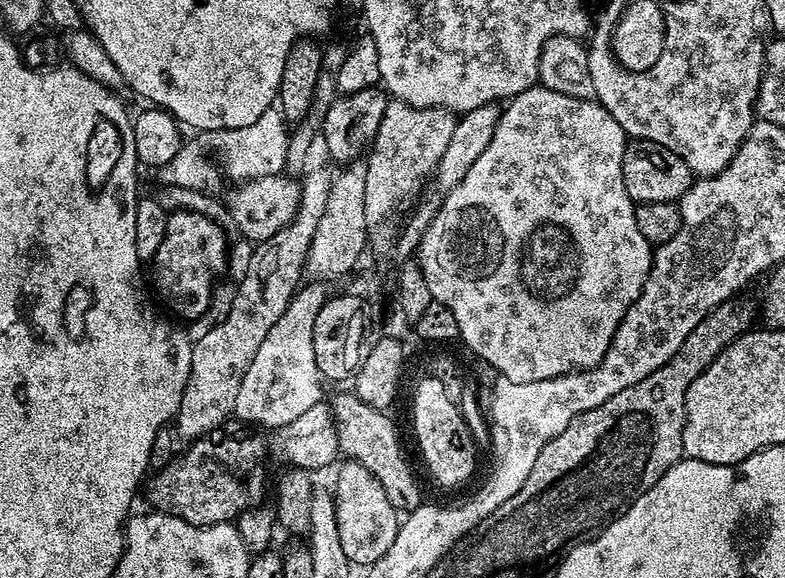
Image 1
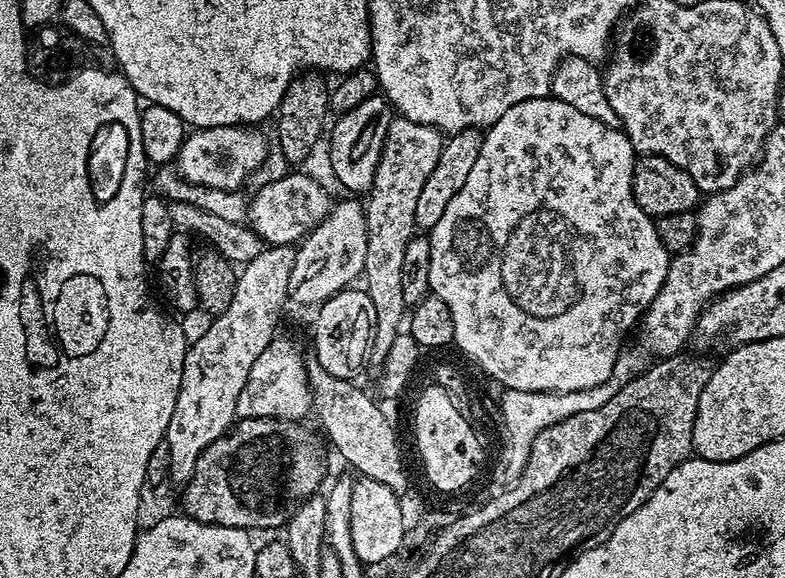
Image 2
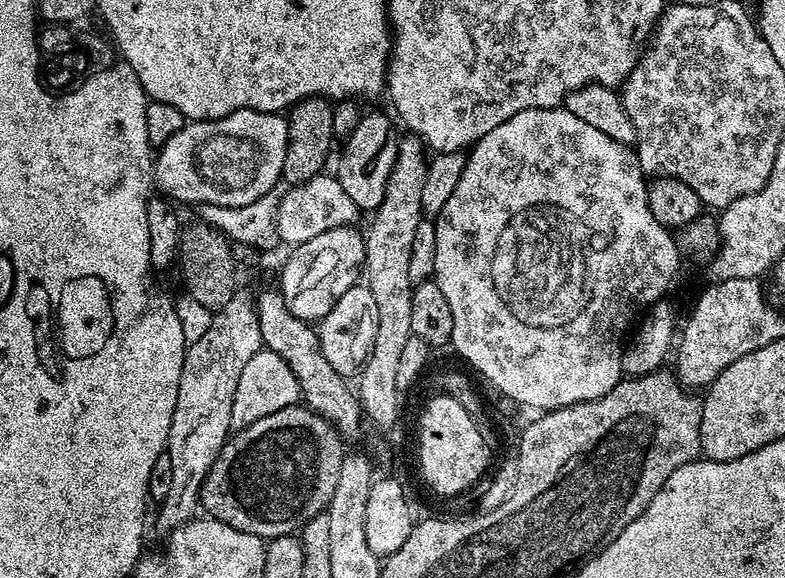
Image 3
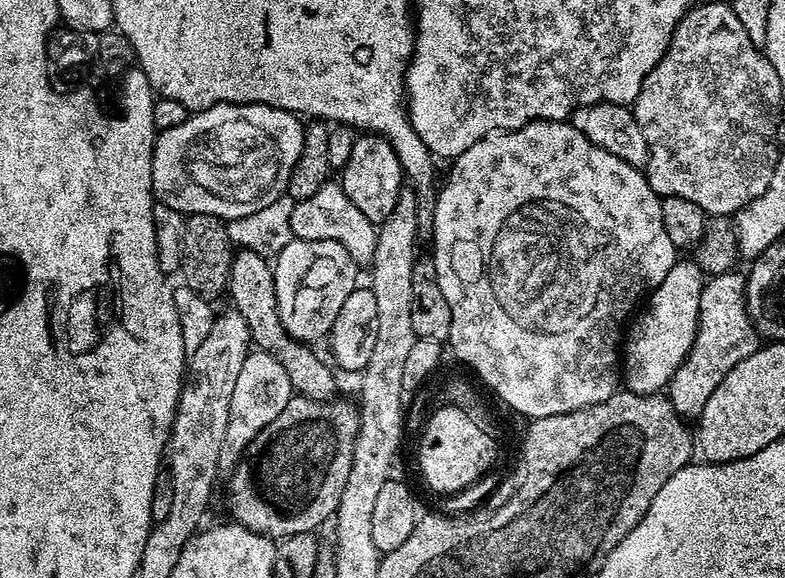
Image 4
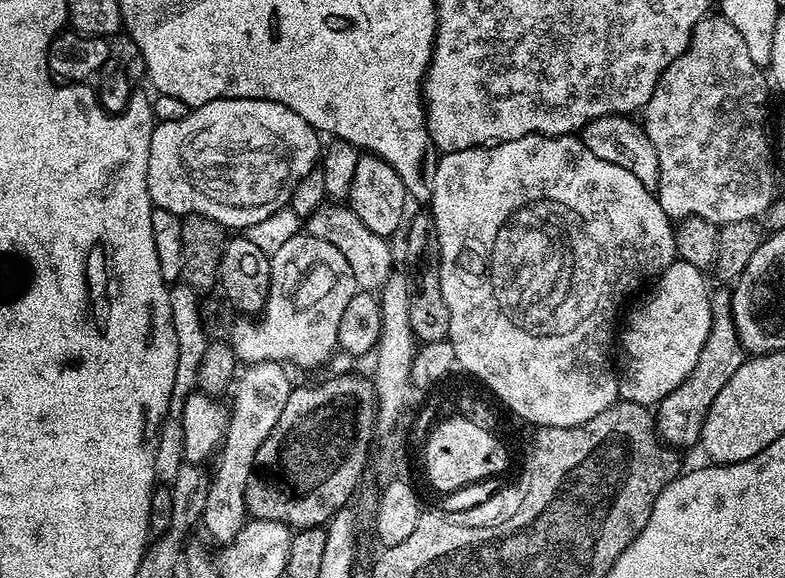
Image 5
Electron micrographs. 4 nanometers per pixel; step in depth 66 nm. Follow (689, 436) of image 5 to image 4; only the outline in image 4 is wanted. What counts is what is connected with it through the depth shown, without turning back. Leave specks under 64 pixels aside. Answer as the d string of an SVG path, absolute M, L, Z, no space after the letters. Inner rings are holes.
M733 270L705 279L702 298L698 298L694 340L682 366L674 370L666 389L668 401L679 416L699 418L710 394L718 390L718 382L722 382L722 378L730 374L738 362L742 362L742 358L750 358L750 354L762 347L762 337L748 316L748 309L744 307L745 277L738 273Z

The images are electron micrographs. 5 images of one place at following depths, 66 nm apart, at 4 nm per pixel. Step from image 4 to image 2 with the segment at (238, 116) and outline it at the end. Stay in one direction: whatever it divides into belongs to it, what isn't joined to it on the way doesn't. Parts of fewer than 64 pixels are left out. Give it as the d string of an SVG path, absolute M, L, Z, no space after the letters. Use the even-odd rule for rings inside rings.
M235 124L214 126L189 131L174 163L181 176L192 184L208 187L217 193L235 193L263 166L270 151L270 144L256 126Z

